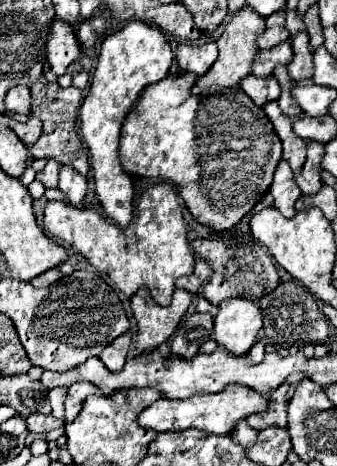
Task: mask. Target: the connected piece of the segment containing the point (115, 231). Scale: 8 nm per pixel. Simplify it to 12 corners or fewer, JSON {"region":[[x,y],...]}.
{"region":[[170,183],[144,191],[126,227],[48,201],[44,227],[128,297],[168,305],[194,271]]}

